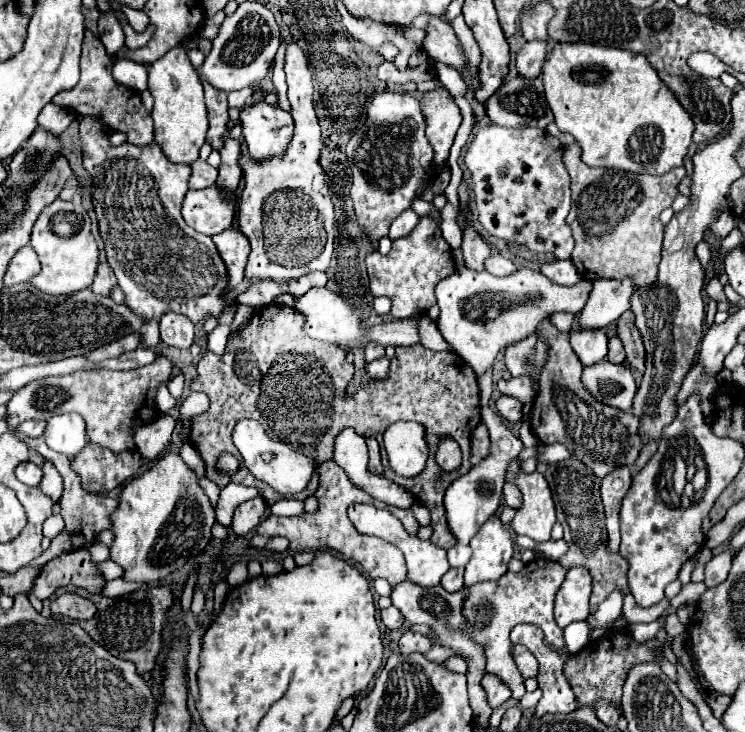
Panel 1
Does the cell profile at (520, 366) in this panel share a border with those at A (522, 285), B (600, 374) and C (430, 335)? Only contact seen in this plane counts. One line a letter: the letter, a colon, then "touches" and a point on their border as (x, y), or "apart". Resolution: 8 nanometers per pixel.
A: touches (520, 341)
B: apart
C: apart

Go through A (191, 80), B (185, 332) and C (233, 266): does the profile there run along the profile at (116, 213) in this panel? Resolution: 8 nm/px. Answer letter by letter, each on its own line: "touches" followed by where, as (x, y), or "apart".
A: touches (167, 156)
B: touches (179, 313)
C: touches (223, 263)

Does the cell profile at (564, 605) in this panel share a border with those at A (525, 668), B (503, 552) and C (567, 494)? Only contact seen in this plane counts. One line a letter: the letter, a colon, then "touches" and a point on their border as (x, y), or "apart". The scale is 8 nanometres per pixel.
A: apart
B: apart
C: touches (592, 582)

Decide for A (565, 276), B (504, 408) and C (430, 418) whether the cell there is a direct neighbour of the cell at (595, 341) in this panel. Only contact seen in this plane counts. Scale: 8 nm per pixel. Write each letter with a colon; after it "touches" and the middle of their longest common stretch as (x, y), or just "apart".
A: apart
B: apart
C: apart

